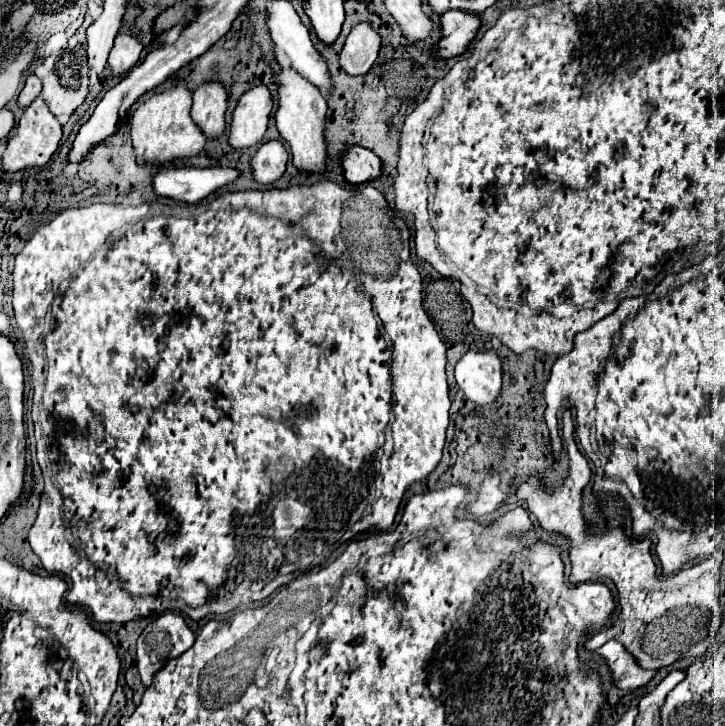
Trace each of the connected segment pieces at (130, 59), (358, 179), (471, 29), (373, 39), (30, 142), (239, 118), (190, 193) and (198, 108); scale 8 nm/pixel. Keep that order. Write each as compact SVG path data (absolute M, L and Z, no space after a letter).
M117 34L115 46L109 52L107 66L115 76L125 76L139 62L141 50L143 46L131 34Z
M353 146L347 150L347 156L343 160L343 172L345 172L347 182L365 184L365 182L381 178L383 162L381 162L381 158L377 158L375 152Z
M447 10L441 16L441 28L443 28L443 40L435 46L437 48L435 56L451 58L467 52L477 30L481 28L481 16L469 14L465 10Z
M363 22L363 24L353 26L353 30L347 36L347 40L343 44L343 50L339 54L341 68L349 76L367 74L367 70L377 60L379 46L381 46L381 38L369 24Z
M37 98L29 108L25 108L13 136L7 140L7 150L3 152L3 170L19 172L23 168L35 168L37 164L47 164L61 140L61 124L49 112L43 98Z
M265 84L247 90L233 112L233 122L229 132L231 146L249 148L259 144L263 134L267 132L273 106L275 106L273 94Z
M167 168L155 174L153 188L159 196L167 196L167 198L187 202L187 204L197 204L209 198L209 194L221 192L227 184L233 184L239 176L241 172L235 168Z
M219 82L203 84L193 92L191 118L209 140L217 140L225 132L227 94Z

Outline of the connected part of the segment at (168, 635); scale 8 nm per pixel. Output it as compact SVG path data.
M167 612L151 622L137 640L135 664L141 674L141 682L149 686L153 674L165 666L167 660L181 656L195 642L195 634L185 624L183 616Z

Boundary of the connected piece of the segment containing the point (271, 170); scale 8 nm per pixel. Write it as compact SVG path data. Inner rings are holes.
M271 140L267 144L261 144L255 156L251 158L253 170L255 170L255 180L261 184L271 184L279 180L285 172L287 164L287 150L279 140Z

